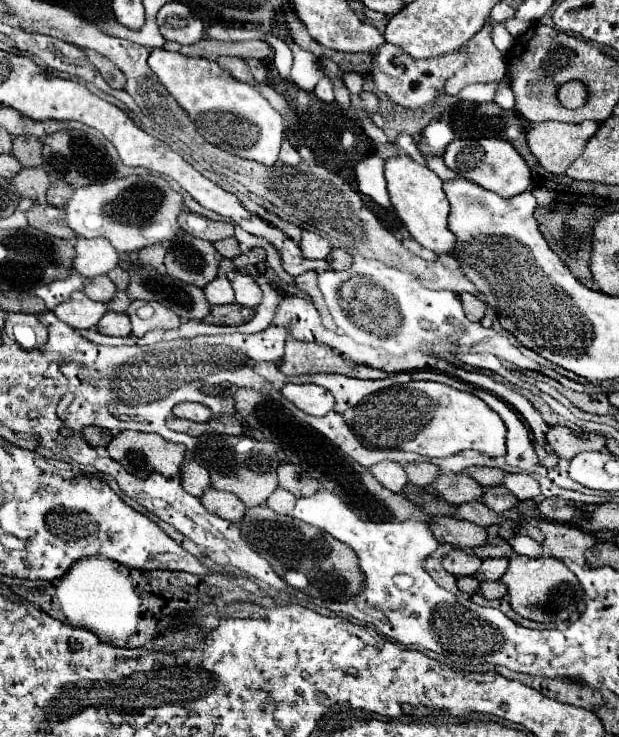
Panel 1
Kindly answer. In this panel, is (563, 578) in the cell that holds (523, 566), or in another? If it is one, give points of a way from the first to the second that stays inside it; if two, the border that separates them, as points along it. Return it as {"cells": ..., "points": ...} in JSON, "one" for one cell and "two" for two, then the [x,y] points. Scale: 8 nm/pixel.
{"cells":"one","points":[[554,577]]}

